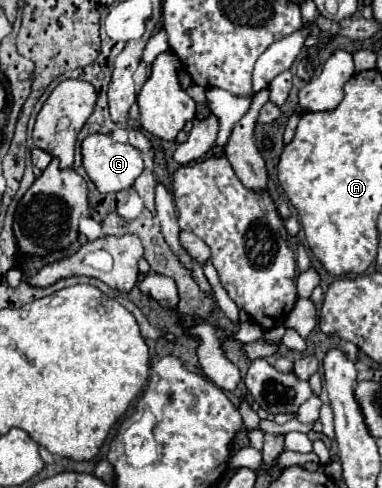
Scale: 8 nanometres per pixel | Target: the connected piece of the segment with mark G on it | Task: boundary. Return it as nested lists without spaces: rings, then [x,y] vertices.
[[[93,133],[83,139],[81,143],[81,155],[83,155],[83,167],[89,175],[89,179],[97,185],[101,193],[115,193],[129,189],[133,181],[143,172],[143,155],[129,143],[117,143],[109,135]]]

